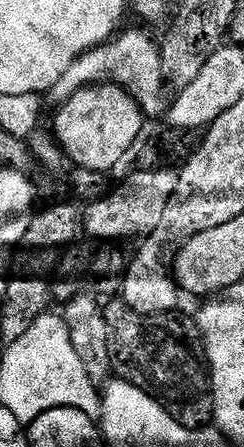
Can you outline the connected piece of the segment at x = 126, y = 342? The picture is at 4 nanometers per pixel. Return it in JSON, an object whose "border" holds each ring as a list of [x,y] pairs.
{"border":[[[120,298],[110,299],[106,304],[103,311],[112,375],[146,392],[176,424],[204,429],[213,420],[213,393],[211,373],[202,353],[198,349],[196,352],[192,342],[165,321],[168,319],[131,314]]]}

